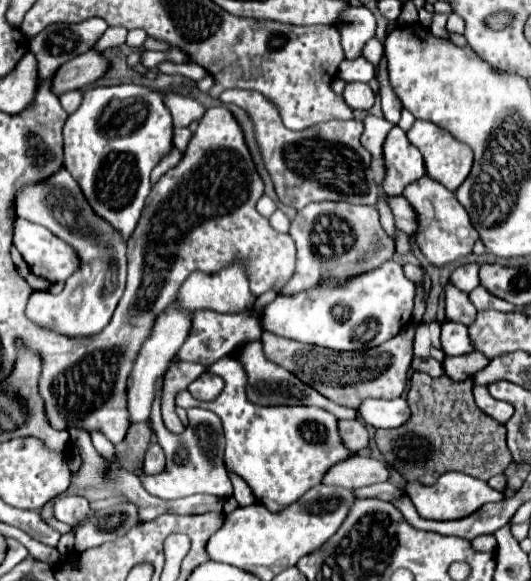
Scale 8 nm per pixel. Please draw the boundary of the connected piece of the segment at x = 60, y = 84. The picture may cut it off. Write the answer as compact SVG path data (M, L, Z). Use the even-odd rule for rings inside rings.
M88 50L58 68L58 72L52 78L52 92L60 96L70 90L80 90L98 80L106 72L106 68L108 64L102 58L102 54Z

